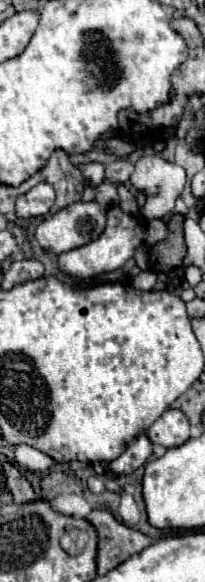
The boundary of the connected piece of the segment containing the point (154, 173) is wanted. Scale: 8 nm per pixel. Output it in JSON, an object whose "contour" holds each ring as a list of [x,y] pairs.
{"contour":[[[157,155],[141,157],[131,175],[131,185],[147,197],[141,213],[147,219],[161,219],[169,215],[185,187],[185,181],[187,177],[183,167]]]}

